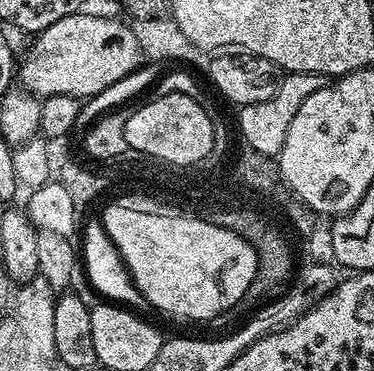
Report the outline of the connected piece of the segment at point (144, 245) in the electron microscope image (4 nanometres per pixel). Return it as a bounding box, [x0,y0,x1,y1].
[99,201,257,319]

